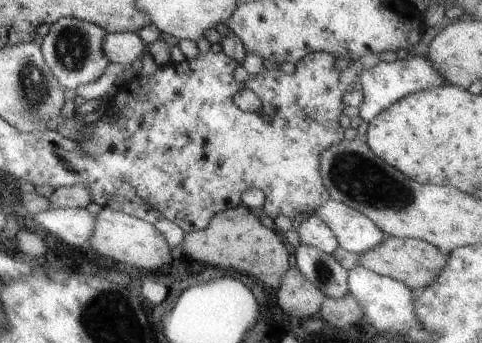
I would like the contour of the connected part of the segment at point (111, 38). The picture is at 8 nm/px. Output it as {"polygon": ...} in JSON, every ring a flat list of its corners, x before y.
{"polygon":[[127,31,107,34,103,41,103,50,111,62,131,66,142,60,149,45,139,37,139,34]]}

